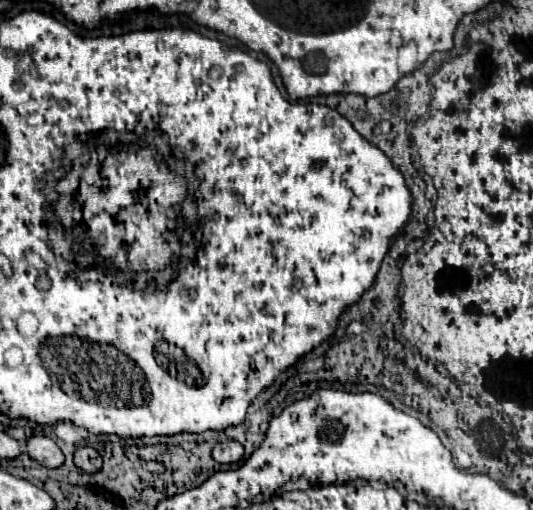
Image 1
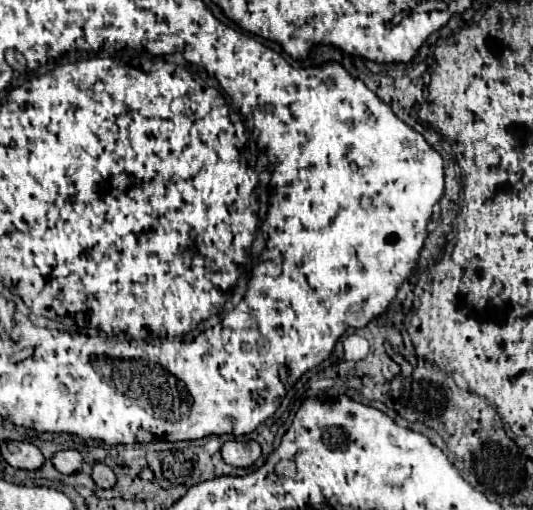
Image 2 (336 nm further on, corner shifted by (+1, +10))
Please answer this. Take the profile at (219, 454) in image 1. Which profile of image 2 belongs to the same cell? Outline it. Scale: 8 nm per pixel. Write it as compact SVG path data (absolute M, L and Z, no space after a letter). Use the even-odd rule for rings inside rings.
M233 440L233 442L223 444L221 454L223 454L223 460L227 464L237 466L237 468L249 468L259 460L261 446L255 440L249 440L249 442Z

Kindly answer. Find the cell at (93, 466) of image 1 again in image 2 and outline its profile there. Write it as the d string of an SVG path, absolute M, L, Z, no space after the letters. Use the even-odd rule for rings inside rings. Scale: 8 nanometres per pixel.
M95 464L91 476L93 476L93 480L95 480L95 484L99 488L113 488L115 482L117 482L113 470L109 466L105 466L105 464Z

